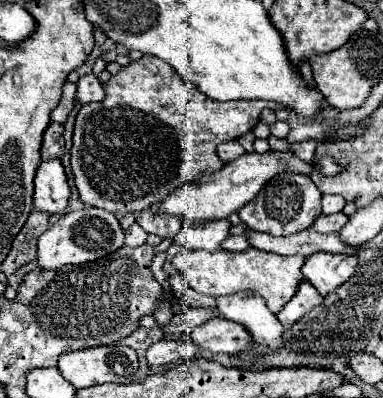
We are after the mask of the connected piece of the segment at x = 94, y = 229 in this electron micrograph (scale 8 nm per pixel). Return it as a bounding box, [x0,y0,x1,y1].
[39,208,125,270]

